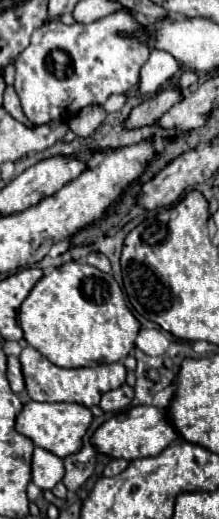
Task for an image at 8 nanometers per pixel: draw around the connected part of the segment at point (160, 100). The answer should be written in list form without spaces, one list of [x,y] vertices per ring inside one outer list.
[[[177,89],[161,91],[151,99],[145,99],[141,105],[137,105],[129,117],[125,119],[125,129],[139,129],[145,125],[153,125],[165,111],[169,111],[177,101],[181,99],[181,93]]]

